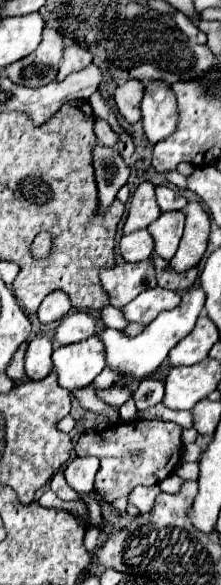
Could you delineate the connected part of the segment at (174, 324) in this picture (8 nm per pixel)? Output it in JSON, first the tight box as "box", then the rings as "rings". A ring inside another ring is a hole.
{"box":[98,288,204,384],"rings":[[[190,288],[174,310],[166,310],[166,312],[158,314],[158,318],[154,322],[150,322],[146,326],[146,330],[138,336],[128,336],[122,330],[114,330],[114,328],[102,330],[98,334],[98,338],[106,346],[108,368],[112,368],[114,372],[120,372],[124,376],[124,380],[120,384],[138,382],[138,380],[144,380],[148,374],[152,374],[162,364],[162,360],[168,356],[170,348],[174,348],[186,334],[192,332],[202,308],[204,308],[204,292],[200,288]]]}

